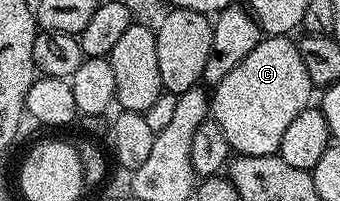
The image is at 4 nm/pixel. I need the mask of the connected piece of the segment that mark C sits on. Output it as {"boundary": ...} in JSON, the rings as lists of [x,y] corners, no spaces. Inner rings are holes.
{"boundary":[[[286,35],[265,37],[220,83],[214,84],[209,111],[221,125],[225,141],[239,155],[277,155],[281,137],[293,117],[312,102],[313,88],[309,73],[301,62],[298,42]],[[215,91],[215,95],[214,95]]]}

